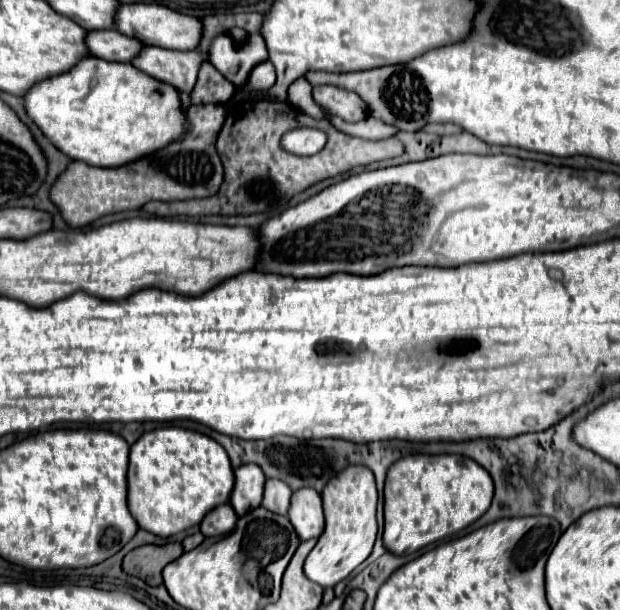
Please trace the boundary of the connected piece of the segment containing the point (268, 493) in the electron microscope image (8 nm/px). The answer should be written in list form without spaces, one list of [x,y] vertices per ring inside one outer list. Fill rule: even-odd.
[[[268,479],[266,489],[264,489],[264,499],[262,507],[278,513],[278,515],[288,515],[288,505],[290,505],[292,489],[288,483],[280,479]]]

